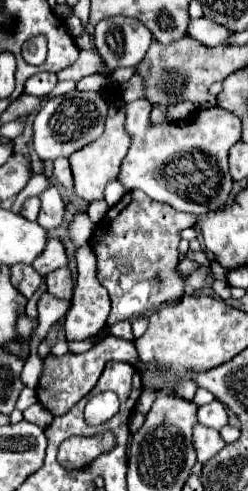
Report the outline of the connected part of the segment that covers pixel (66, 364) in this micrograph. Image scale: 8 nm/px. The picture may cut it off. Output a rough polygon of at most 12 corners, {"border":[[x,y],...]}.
{"border":[[107,336],[83,354],[47,356],[39,402],[61,416],[87,396],[107,362],[139,372],[133,342]]}

